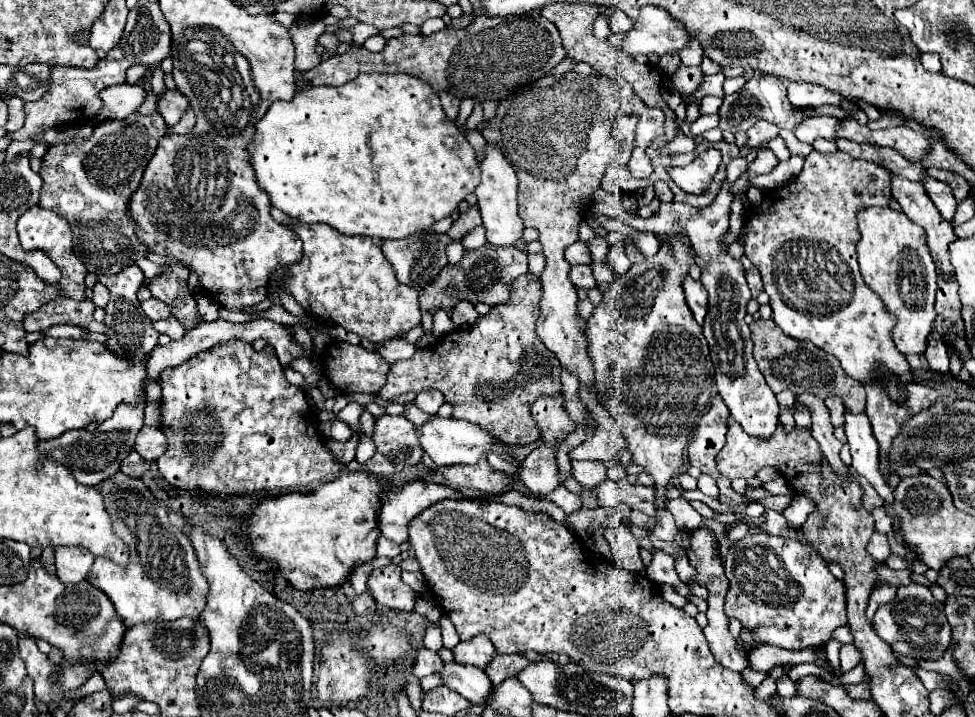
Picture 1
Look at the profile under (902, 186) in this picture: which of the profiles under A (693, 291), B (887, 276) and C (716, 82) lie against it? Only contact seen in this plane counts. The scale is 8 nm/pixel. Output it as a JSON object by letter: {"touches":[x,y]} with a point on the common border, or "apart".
{"A":"apart","B":{"touches":[925,236]},"C":"apart"}

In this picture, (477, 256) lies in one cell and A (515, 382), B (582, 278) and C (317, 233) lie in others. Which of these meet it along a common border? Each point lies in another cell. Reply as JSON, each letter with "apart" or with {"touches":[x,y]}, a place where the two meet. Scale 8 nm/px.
{"A":{"touches":[509,291]},"B":"apart","C":{"touches":[418,301]}}

